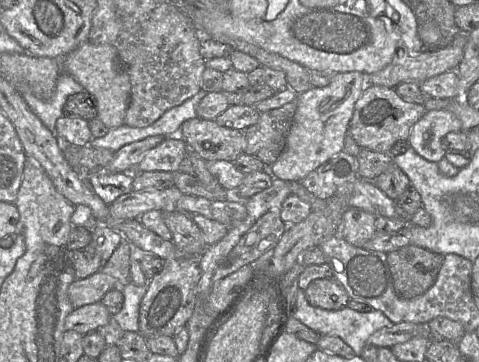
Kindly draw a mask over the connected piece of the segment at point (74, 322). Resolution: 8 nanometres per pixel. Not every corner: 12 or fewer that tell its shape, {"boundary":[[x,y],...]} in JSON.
{"boundary":[[100,302],[74,309],[65,330],[82,335],[107,325],[112,315]]}

